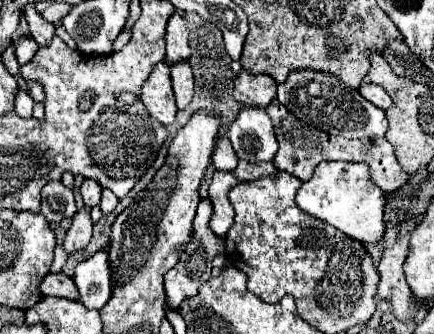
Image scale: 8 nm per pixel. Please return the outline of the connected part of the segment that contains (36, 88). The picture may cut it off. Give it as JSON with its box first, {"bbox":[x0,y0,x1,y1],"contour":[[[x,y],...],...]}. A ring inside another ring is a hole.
{"bbox":[27,81,45,103],"contour":[[[27,81],[27,91],[31,95],[31,99],[35,103],[43,103],[45,101],[45,93],[43,93],[43,85],[39,81]]]}

